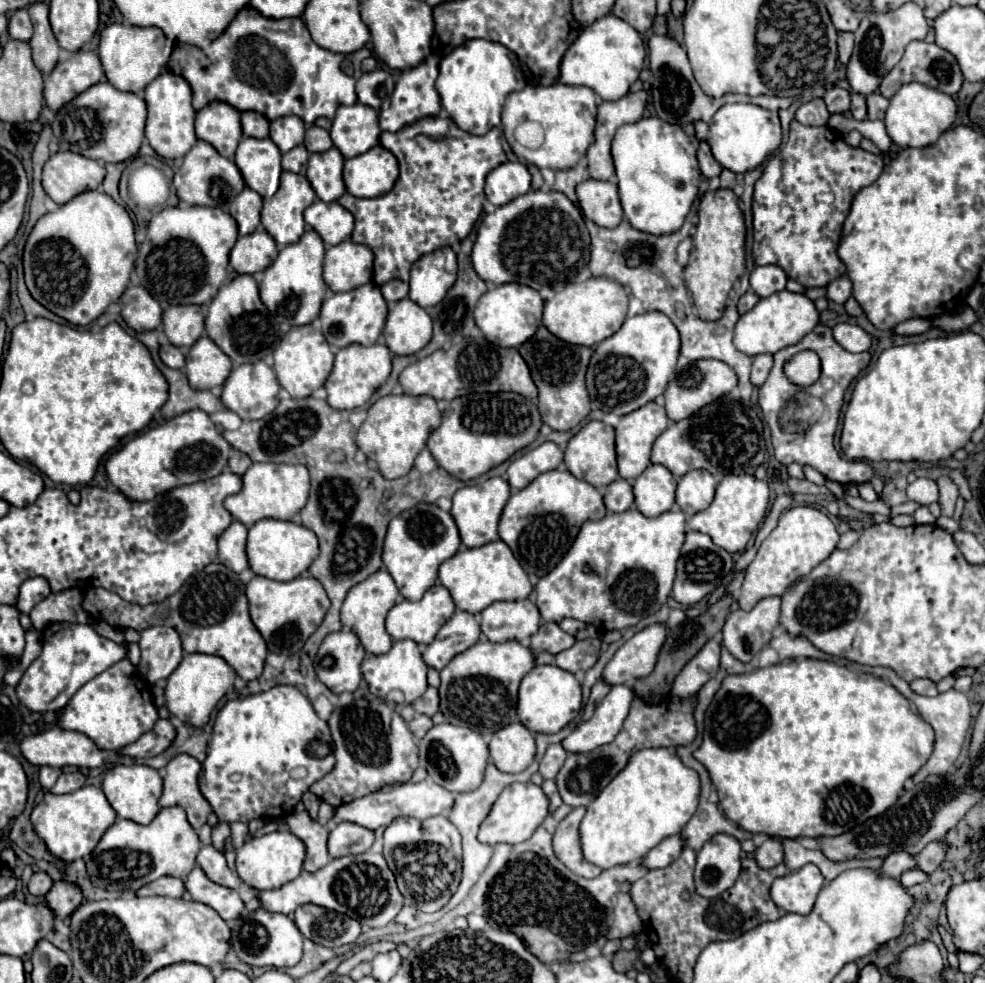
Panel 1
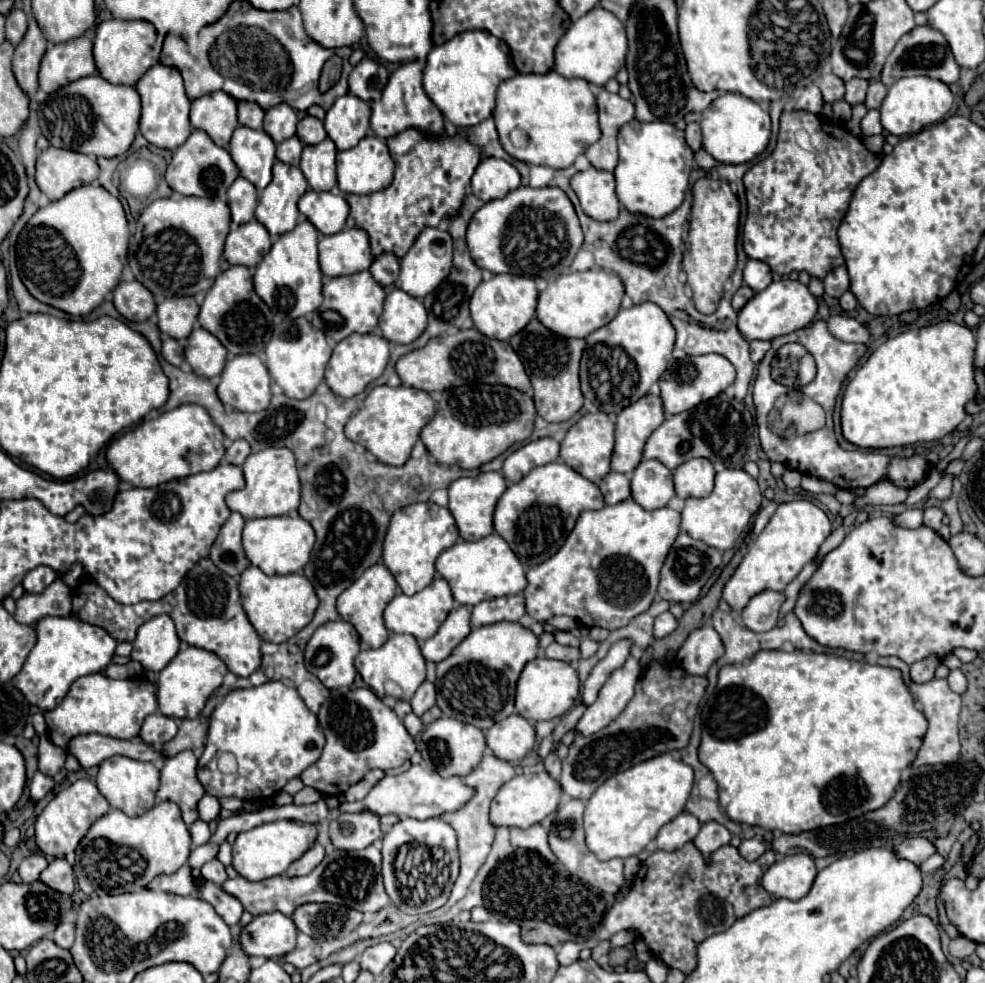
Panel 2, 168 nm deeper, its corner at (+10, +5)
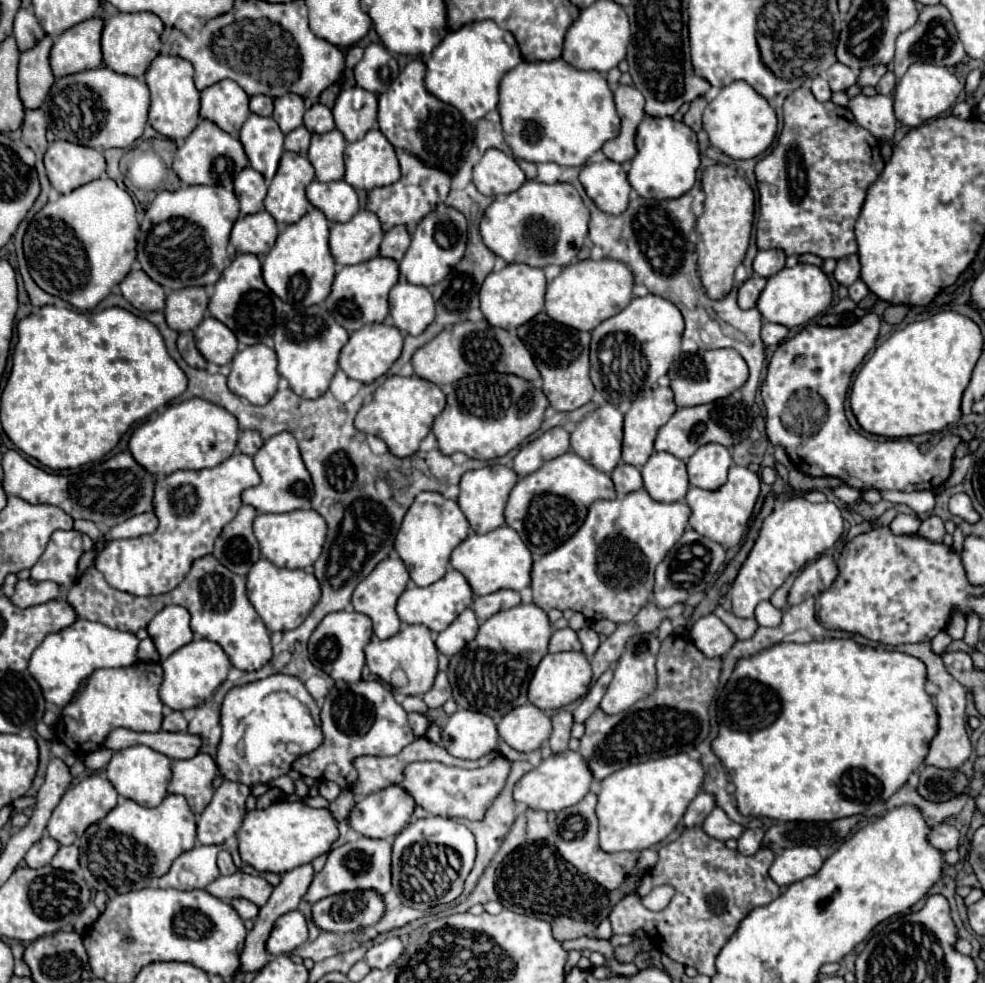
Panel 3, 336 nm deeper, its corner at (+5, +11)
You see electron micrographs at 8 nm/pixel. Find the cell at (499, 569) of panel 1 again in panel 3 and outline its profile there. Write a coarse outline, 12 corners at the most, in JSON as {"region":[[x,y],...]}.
{"region":[[503,525],[451,553],[475,595],[531,585],[531,551]]}

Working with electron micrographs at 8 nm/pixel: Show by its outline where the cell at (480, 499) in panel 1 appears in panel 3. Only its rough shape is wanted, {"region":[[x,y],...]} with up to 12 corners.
{"region":[[499,463],[461,477],[457,503],[473,531],[505,523],[517,473]]}

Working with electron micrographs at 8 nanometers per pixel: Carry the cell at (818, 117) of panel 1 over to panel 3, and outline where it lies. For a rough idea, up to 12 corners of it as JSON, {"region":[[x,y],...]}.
{"region":[[813,79],[811,91],[817,101],[831,99],[829,83]]}

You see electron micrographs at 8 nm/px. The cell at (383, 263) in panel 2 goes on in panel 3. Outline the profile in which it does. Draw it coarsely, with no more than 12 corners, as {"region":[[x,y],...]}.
{"region":[[395,225],[383,237],[381,255],[401,261],[409,229]]}

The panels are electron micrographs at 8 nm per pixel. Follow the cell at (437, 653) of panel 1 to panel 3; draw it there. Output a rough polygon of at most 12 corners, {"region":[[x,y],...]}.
{"region":[[465,609],[435,639],[439,653],[453,657],[479,629],[477,617]]}

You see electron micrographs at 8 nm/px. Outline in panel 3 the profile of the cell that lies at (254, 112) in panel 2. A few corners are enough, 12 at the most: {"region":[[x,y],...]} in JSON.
{"region":[[267,95],[251,97],[251,111],[257,115],[273,113],[273,99]]}

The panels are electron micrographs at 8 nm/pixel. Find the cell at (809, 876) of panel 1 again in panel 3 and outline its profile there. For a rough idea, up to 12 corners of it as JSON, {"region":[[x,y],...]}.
{"region":[[815,847],[785,849],[769,875],[787,887],[815,875],[823,859]]}

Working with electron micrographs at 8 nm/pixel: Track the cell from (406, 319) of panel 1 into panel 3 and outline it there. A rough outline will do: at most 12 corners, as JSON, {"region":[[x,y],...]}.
{"region":[[399,281],[389,293],[399,331],[421,335],[435,319],[427,287]]}

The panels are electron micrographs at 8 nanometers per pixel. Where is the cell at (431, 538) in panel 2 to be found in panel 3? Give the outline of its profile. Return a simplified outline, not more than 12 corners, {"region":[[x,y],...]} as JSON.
{"region":[[425,491],[403,519],[395,551],[417,585],[445,575],[467,535],[459,505]]}

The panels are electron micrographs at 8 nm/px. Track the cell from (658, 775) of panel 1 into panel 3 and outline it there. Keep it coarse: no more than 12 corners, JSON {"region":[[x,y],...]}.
{"region":[[687,753],[601,781],[603,851],[643,851],[703,783]]}

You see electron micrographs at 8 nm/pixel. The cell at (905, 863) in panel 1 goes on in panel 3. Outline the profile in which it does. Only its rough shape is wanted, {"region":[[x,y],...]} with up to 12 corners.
{"region":[[949,823],[933,827],[929,841],[941,851],[959,847],[959,831]]}

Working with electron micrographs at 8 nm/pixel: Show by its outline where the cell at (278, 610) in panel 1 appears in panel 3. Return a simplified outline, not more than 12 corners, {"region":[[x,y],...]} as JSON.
{"region":[[259,559],[247,597],[269,631],[289,631],[321,599],[313,573]]}

